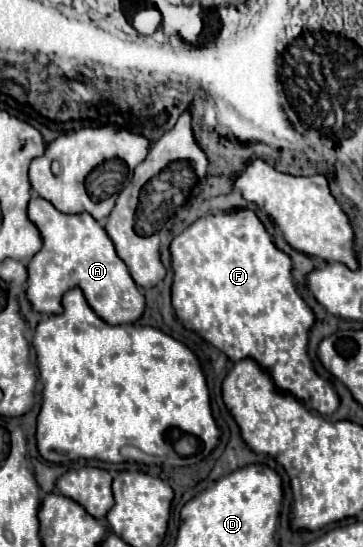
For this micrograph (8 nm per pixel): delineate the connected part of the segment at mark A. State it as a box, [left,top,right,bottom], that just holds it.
[26,197,144,325]

